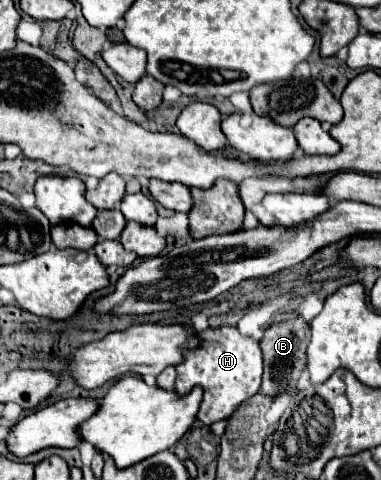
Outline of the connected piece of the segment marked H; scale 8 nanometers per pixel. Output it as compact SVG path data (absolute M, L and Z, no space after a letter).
M209 327L201 331L201 337L205 343L189 351L185 355L185 361L177 365L177 383L175 389L179 395L189 393L195 385L203 387L203 401L197 419L201 419L205 425L211 425L221 419L229 419L229 415L253 393L261 387L261 375L263 375L263 357L259 343L251 337L245 337L237 331L237 327Z

